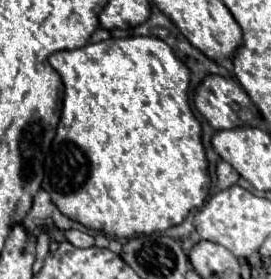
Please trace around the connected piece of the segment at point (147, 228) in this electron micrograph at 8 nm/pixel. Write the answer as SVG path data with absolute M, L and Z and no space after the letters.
M125 37L125 39L107 39L99 43L88 43L75 51L57 51L49 57L49 63L53 69L61 75L65 85L65 99L63 99L63 111L61 121L57 125L57 133L51 145L51 153L45 161L45 177L43 177L43 189L51 195L51 201L57 205L57 209L67 215L73 221L79 221L81 225L95 229L95 231L113 235L113 237L135 237L155 231L165 231L169 227L175 227L183 223L183 219L193 211L201 209L207 195L209 195L209 163L205 157L205 147L201 139L201 123L195 119L191 107L189 107L189 81L191 71L185 67L183 61L179 61L173 53L173 49L157 39L157 37Z

